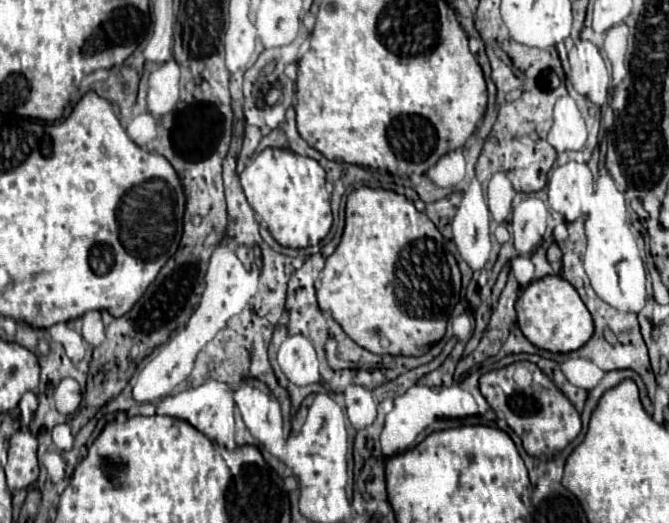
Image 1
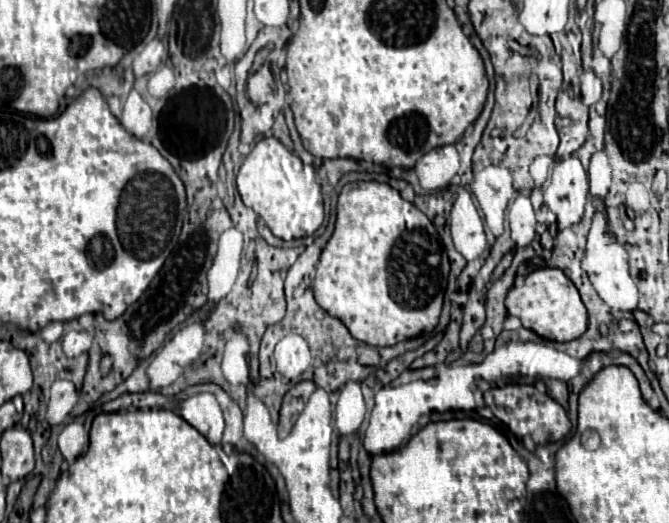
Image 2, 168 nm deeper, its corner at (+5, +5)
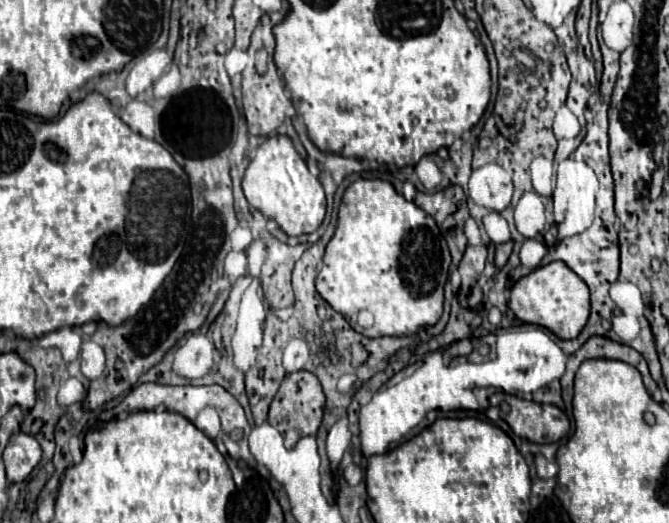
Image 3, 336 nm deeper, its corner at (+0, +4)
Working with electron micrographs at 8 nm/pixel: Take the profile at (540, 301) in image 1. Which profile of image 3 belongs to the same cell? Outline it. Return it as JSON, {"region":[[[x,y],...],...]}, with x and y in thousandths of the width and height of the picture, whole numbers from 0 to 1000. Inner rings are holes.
{"region":[[[827,499],[821,507],[803,511],[797,522],[779,530],[767,545],[761,587],[782,618],[815,625],[839,648],[859,648],[877,618],[880,556],[877,545],[845,503]]]}

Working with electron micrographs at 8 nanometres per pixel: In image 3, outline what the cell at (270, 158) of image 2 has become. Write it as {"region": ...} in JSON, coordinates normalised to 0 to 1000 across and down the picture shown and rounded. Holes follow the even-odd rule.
{"region":[[[405,258],[390,273],[381,304],[363,331],[363,369],[384,403],[414,423],[432,453],[468,446],[486,419],[486,365],[426,258]]]}

